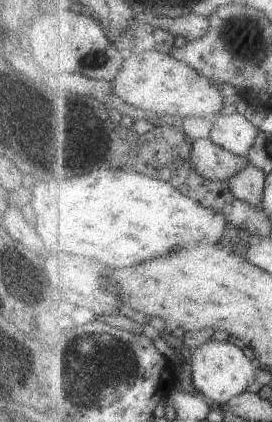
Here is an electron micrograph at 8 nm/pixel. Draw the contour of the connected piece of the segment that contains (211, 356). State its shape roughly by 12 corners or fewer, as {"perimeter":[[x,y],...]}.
{"perimeter":[[232,342],[191,350],[196,393],[215,406],[254,383],[256,366]]}

